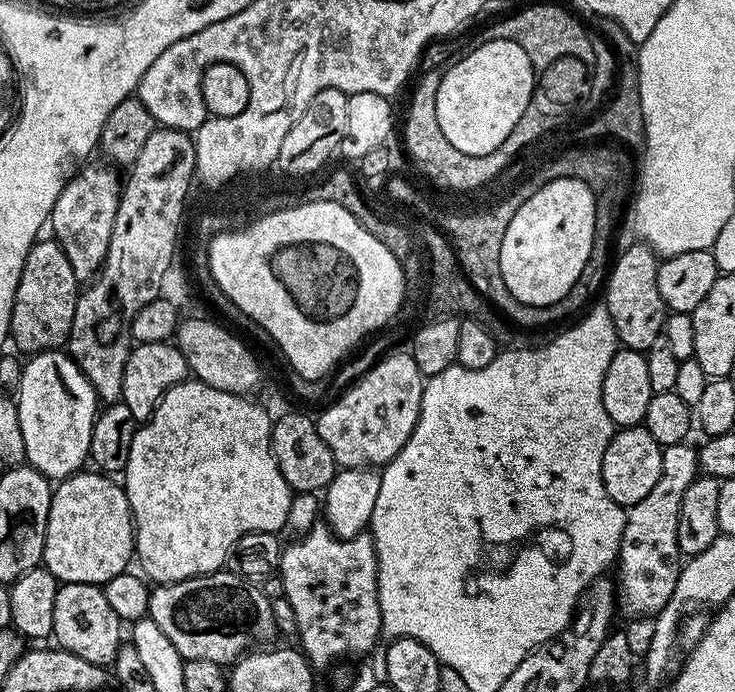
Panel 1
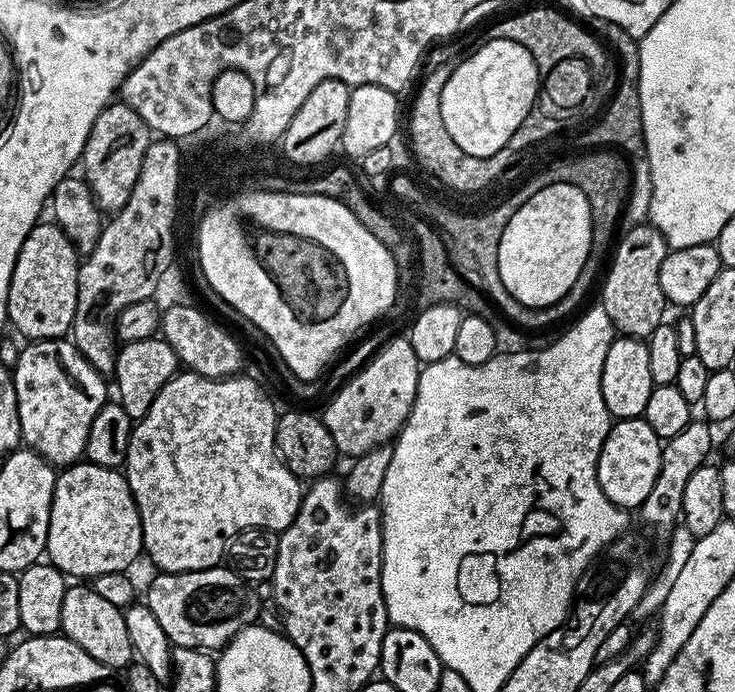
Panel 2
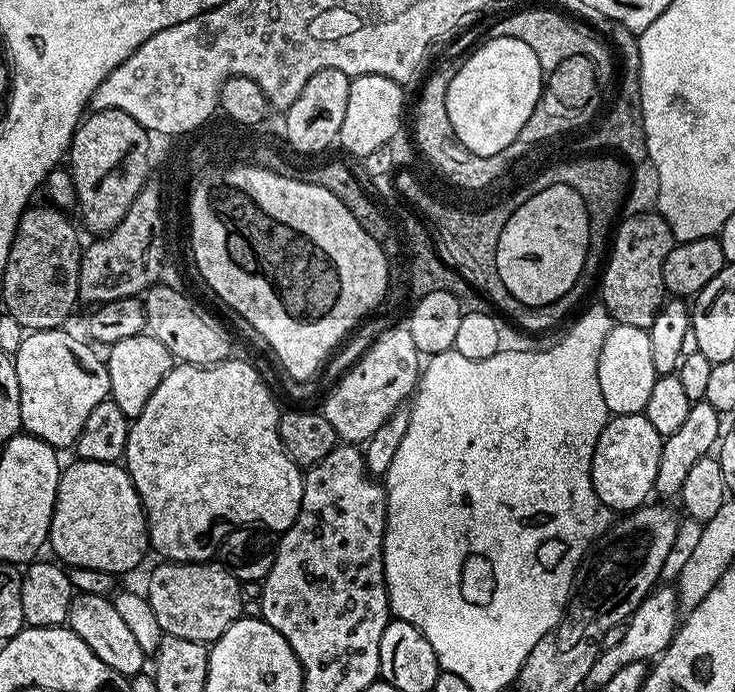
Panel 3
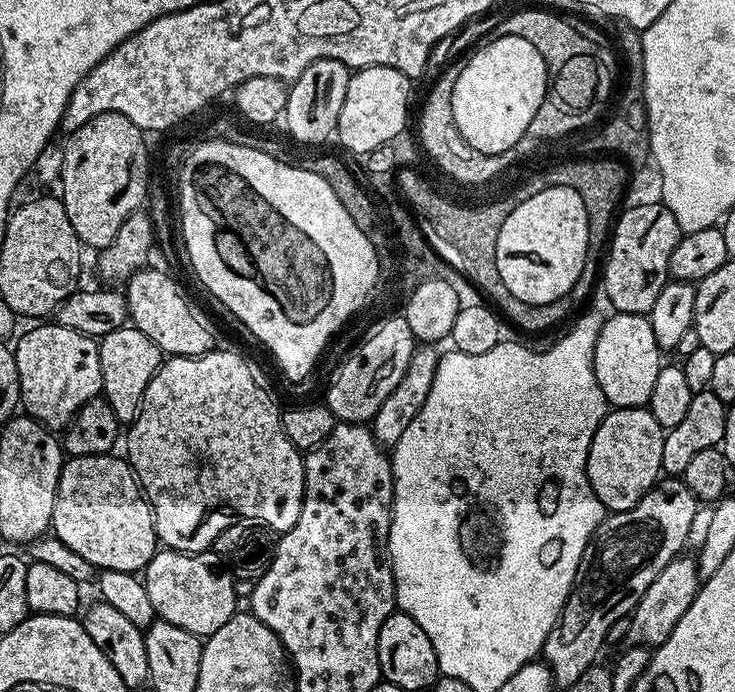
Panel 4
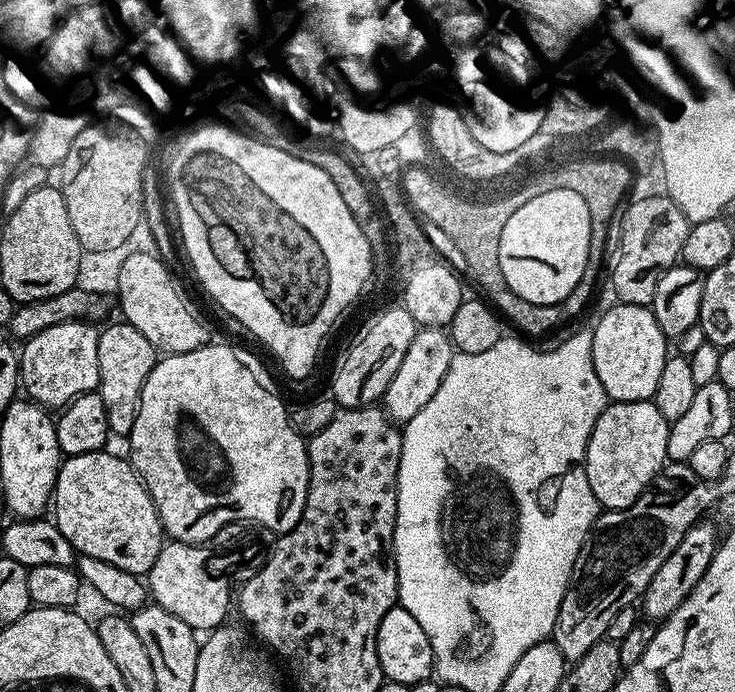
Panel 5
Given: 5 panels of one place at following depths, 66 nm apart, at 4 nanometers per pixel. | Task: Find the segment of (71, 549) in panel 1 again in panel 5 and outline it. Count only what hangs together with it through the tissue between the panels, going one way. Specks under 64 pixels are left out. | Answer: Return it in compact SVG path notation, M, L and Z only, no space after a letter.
M111 450L67 457L58 470L54 508L55 504L54 523L58 526L62 538L66 538L66 542L70 542L70 546L75 548L80 556L102 558L102 562L110 562L110 566L118 566L118 570L126 570L135 576L143 577L152 569L160 549L166 543L160 515L156 513L154 502L137 476L135 468L125 457L123 460L122 457L115 456Z

